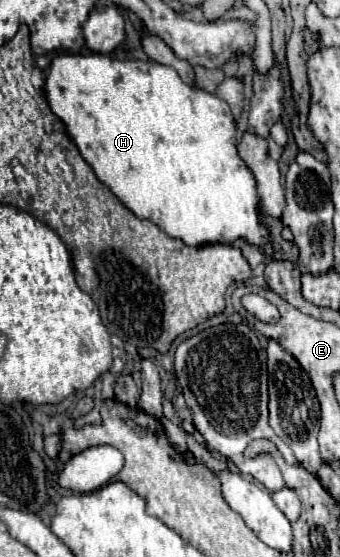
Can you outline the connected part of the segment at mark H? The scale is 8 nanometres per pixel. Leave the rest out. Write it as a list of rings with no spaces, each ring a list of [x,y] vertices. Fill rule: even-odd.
[[[75,54],[75,56],[57,56],[51,62],[49,76],[45,82],[45,96],[49,100],[51,110],[65,122],[69,136],[77,144],[83,160],[95,170],[97,178],[111,188],[111,192],[139,218],[155,222],[161,230],[165,230],[169,236],[183,240],[187,246],[205,246],[205,244],[233,244],[235,240],[243,238],[249,244],[257,248],[265,248],[271,238],[267,226],[261,222],[261,208],[259,208],[259,194],[257,194],[257,180],[251,172],[251,168],[241,160],[237,152],[237,126],[235,118],[229,110],[229,104],[221,100],[215,94],[209,94],[207,90],[195,88],[187,82],[183,82],[177,72],[169,66],[157,64],[157,62],[141,62],[141,60],[113,60],[105,54]]]

